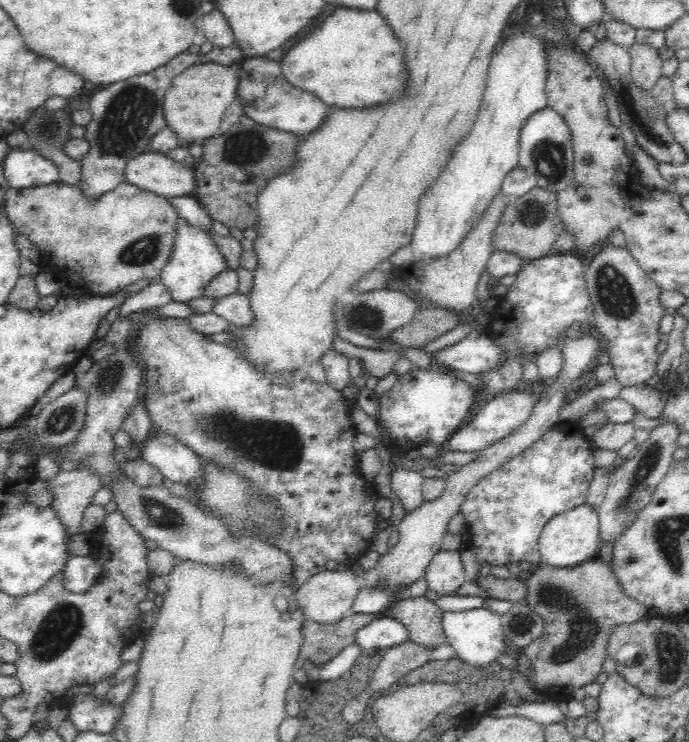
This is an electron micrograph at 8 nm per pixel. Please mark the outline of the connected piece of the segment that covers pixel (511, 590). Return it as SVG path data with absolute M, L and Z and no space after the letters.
M492 574L480 575L472 582L485 590L487 599L509 600L518 603L523 602L526 597L526 585L520 581L520 578L513 576L501 579Z

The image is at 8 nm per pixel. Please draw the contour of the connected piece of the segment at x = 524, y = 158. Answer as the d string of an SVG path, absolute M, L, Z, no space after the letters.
M550 107L535 112L521 128L519 165L537 177L537 187L556 193L574 184L574 147L571 130L558 112Z

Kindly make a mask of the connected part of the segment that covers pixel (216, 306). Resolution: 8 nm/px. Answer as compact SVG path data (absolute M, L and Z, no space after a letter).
M238 292L226 294L222 298L216 298L212 304L212 314L228 320L232 326L246 327L253 324L254 314L251 312L248 297Z

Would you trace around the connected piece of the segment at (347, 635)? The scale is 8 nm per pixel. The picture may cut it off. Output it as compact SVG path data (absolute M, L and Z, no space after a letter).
M362 613L350 614L334 624L317 623L308 619L304 620L301 630L304 635L304 640L299 652L299 658L314 664L330 661L334 656L337 656L343 648L354 644L356 631L366 626L369 622L372 622L372 620L374 620L374 614Z

